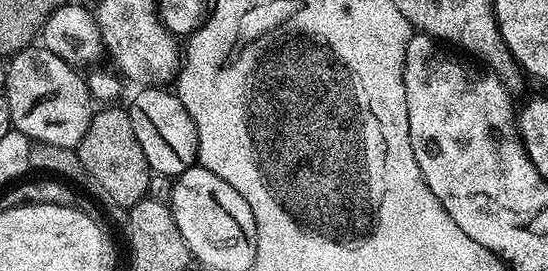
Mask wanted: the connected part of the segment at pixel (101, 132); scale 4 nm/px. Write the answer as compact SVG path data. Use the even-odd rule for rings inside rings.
M103 107L100 108L103 109L100 113L99 110L92 112L89 131L85 131L81 143L77 146L77 152L81 163L85 163L85 171L89 171L97 187L101 187L103 197L111 200L120 211L126 211L147 196L152 171L149 167L149 159L145 159L145 151L141 151L141 143L137 143L137 135L133 135L130 112L126 108L115 108L119 107Z

